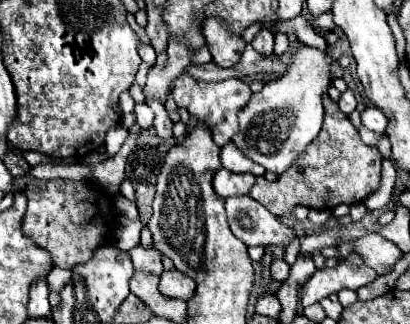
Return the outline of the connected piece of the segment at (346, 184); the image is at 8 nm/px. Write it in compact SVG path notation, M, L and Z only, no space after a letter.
M323 95L325 105L325 123L319 135L311 141L307 151L295 159L295 163L281 175L277 181L267 181L265 177L257 177L257 183L251 189L251 197L265 205L275 217L289 215L297 205L305 205L309 209L333 209L341 203L361 203L373 191L379 189L381 183L381 153L377 147L369 147L361 141L357 129L351 125L349 117L337 107L329 95Z

